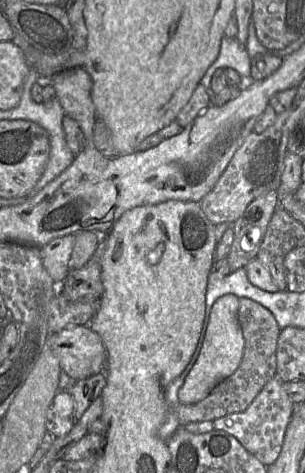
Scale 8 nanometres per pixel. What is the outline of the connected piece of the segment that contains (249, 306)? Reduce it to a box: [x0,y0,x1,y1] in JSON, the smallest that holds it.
[173,298,280,424]

